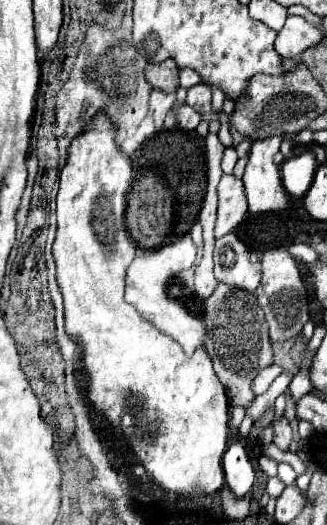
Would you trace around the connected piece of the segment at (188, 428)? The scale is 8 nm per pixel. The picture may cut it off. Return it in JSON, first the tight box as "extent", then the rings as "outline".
{"extent":[53,115,229,499],"outline":[[[99,115],[99,117],[95,117],[95,123],[89,129],[85,129],[69,145],[69,159],[67,159],[67,165],[63,167],[63,171],[61,171],[61,185],[59,185],[59,193],[57,193],[57,235],[55,235],[55,243],[53,243],[53,259],[55,259],[55,265],[57,265],[57,285],[59,285],[59,291],[61,291],[61,297],[63,297],[65,331],[81,347],[81,361],[83,361],[85,377],[87,377],[87,403],[89,403],[89,407],[97,415],[101,415],[113,427],[115,435],[127,437],[127,443],[129,443],[133,455],[137,457],[137,461],[149,473],[151,481],[161,491],[185,495],[189,499],[203,499],[203,497],[209,497],[215,491],[219,491],[221,485],[225,483],[221,459],[223,459],[223,453],[227,449],[227,411],[229,411],[229,401],[227,401],[225,387],[217,379],[217,375],[213,371],[213,363],[211,363],[211,359],[209,359],[209,355],[205,351],[199,349],[197,353],[187,355],[183,351],[183,347],[175,339],[171,339],[167,333],[161,333],[157,327],[153,327],[149,321],[145,321],[137,313],[137,309],[131,303],[125,301],[125,271],[127,271],[129,263],[135,259],[135,251],[137,251],[135,241],[131,241],[131,235],[125,229],[125,209],[127,209],[127,195],[131,191],[131,185],[133,185],[131,161],[117,149],[117,145],[115,145],[115,129],[109,123],[109,119]]]}

